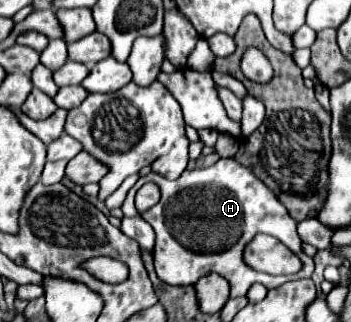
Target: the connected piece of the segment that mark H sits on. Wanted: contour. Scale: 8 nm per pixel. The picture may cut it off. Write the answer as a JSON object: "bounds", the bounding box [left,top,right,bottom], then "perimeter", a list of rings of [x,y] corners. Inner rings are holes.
{"bounds":[121,157,315,297],"perimeter":[[[231,157],[229,159],[219,159],[215,165],[211,165],[207,169],[185,171],[175,181],[169,181],[169,179],[165,179],[165,177],[151,171],[149,175],[141,177],[135,183],[135,187],[127,193],[127,199],[123,201],[123,207],[121,207],[125,217],[133,217],[137,213],[133,197],[135,197],[135,191],[147,181],[157,183],[159,189],[161,189],[161,201],[155,207],[151,207],[149,211],[145,211],[143,219],[155,229],[155,235],[157,235],[157,245],[153,249],[155,269],[157,269],[159,279],[163,279],[165,283],[169,283],[169,285],[193,285],[205,273],[219,273],[221,277],[225,277],[229,281],[231,297],[241,297],[241,295],[247,295],[247,291],[249,291],[249,287],[253,283],[263,283],[265,287],[269,285],[267,289],[275,289],[275,287],[279,287],[279,285],[283,285],[287,281],[311,277],[315,265],[313,265],[313,259],[307,257],[303,253],[303,249],[301,249],[301,239],[297,235],[297,221],[289,215],[289,211],[283,207],[283,203],[279,203],[279,199],[275,199],[275,193],[271,189],[267,189],[267,185],[261,183],[261,179],[251,175],[251,171],[247,171],[247,167],[239,165],[235,159],[231,159]],[[257,233],[273,235],[283,245],[289,245],[291,251],[303,261],[303,269],[299,273],[295,273],[295,275],[273,277],[273,275],[265,275],[265,273],[259,273],[259,271],[253,271],[251,267],[247,267],[243,263],[243,249]]]}

